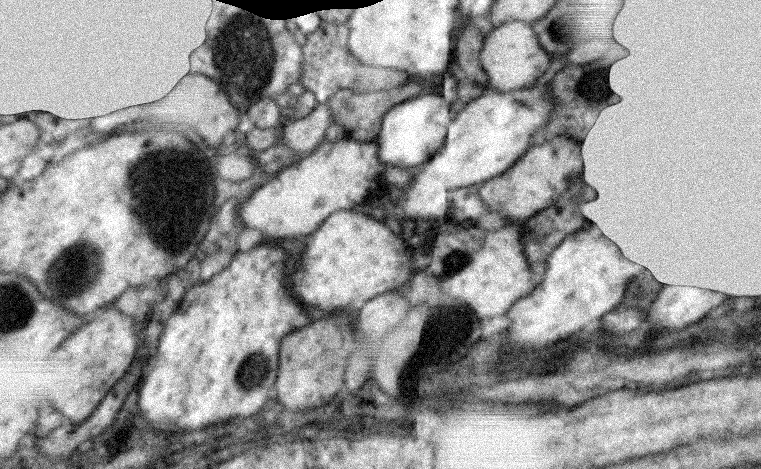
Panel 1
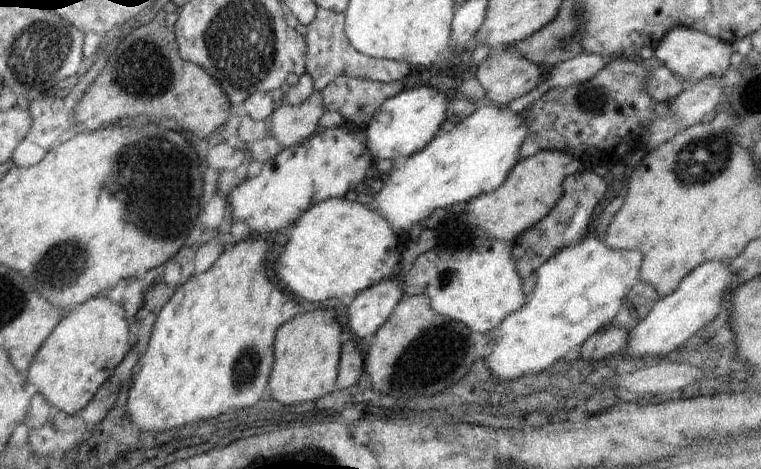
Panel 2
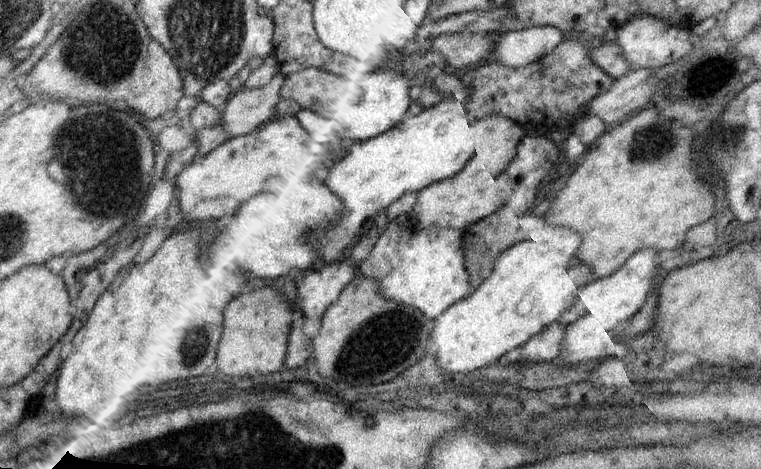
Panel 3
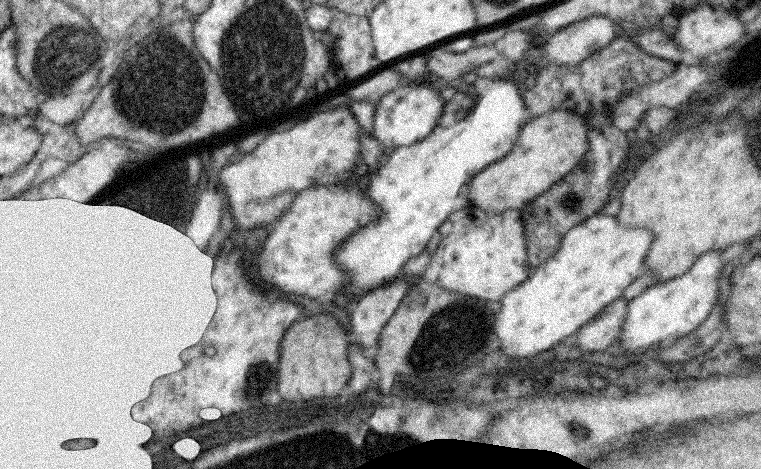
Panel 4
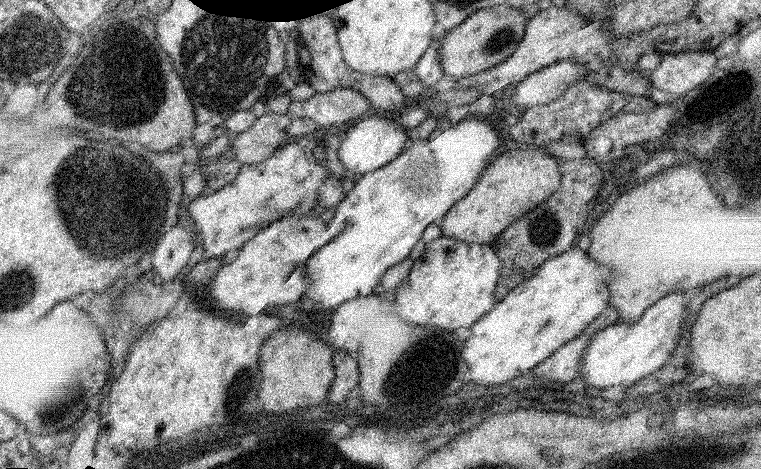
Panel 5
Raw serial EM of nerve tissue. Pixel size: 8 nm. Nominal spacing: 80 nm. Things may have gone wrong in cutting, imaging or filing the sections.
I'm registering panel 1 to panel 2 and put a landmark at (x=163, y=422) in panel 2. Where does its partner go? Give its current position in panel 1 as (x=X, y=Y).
(x=163, y=435)

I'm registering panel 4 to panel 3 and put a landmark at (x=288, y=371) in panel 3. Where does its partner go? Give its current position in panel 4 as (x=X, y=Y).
(x=357, y=388)

